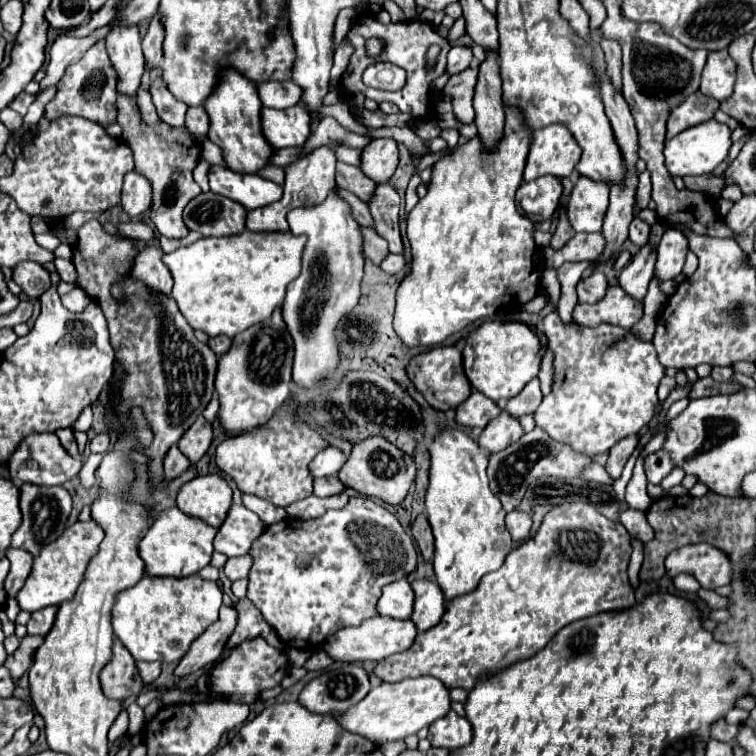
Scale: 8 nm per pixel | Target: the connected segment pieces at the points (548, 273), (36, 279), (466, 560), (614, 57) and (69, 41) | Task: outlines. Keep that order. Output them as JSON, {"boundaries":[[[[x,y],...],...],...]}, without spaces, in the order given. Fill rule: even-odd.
{"boundaries":[[[[545,268],[543,278],[541,278],[541,286],[551,294],[553,304],[557,304],[557,300],[559,300],[559,292],[561,292],[561,284],[559,284],[559,278],[557,278],[557,270],[553,270],[553,268]]],[[[19,262],[13,268],[13,280],[29,298],[39,298],[51,286],[49,270],[37,262]]],[[[445,430],[441,432],[439,438],[433,440],[429,452],[431,452],[431,472],[429,472],[429,490],[425,496],[425,506],[435,536],[433,568],[435,568],[437,584],[443,590],[445,604],[449,604],[453,598],[473,592],[485,574],[501,568],[513,544],[505,528],[505,510],[501,508],[497,496],[489,490],[489,478],[485,472],[487,454],[477,446],[477,442],[471,440],[467,434],[463,434],[461,430]]],[[[601,40],[601,48],[605,50],[607,56],[607,74],[613,80],[615,86],[622,87],[621,75],[621,44],[615,40]]],[[[103,26],[103,28],[97,28],[95,32],[91,32],[85,38],[77,38],[77,36],[71,36],[71,34],[61,34],[53,42],[53,46],[51,46],[51,52],[49,52],[51,62],[47,66],[47,76],[41,80],[41,88],[51,86],[51,84],[57,84],[59,78],[63,76],[65,68],[69,64],[81,60],[83,54],[85,54],[85,50],[89,46],[93,46],[93,42],[97,42],[97,38],[105,40],[105,34],[107,32],[109,32],[109,28]]]]}

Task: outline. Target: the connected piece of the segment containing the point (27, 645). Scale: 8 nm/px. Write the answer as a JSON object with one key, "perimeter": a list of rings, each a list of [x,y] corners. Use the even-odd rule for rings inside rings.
{"perimeter":[[[27,634],[25,638],[21,638],[19,648],[13,654],[7,656],[7,660],[5,660],[3,666],[11,672],[11,678],[13,678],[15,684],[19,684],[19,680],[21,680],[23,674],[27,674],[27,670],[31,666],[31,660],[33,660],[33,654],[41,646],[41,642],[43,642],[41,636]]]}

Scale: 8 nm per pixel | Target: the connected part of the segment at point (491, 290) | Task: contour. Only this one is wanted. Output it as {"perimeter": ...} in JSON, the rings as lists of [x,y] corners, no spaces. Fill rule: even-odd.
{"perimeter":[[[505,104],[505,136],[501,138],[501,142],[497,142],[497,150],[489,150],[489,154],[485,154],[485,150],[481,150],[481,138],[473,136],[465,144],[451,148],[441,160],[437,160],[433,164],[433,176],[431,176],[431,182],[429,182],[429,188],[427,188],[427,196],[421,198],[407,216],[407,236],[409,236],[409,244],[411,244],[413,264],[411,264],[411,272],[407,274],[407,278],[399,284],[397,310],[395,310],[395,332],[399,334],[399,338],[407,346],[427,346],[429,348],[429,346],[441,344],[451,334],[461,332],[467,324],[471,324],[479,318],[493,316],[495,310],[499,306],[507,304],[509,300],[519,298],[519,302],[529,302],[537,296],[539,278],[541,278],[541,252],[539,252],[535,238],[533,238],[533,222],[515,204],[515,190],[523,182],[523,168],[525,168],[525,162],[527,162],[527,154],[529,154],[527,150],[531,146],[531,140],[533,140],[533,130],[529,130],[529,126],[525,122],[525,114],[521,114],[521,110],[517,106]]]}

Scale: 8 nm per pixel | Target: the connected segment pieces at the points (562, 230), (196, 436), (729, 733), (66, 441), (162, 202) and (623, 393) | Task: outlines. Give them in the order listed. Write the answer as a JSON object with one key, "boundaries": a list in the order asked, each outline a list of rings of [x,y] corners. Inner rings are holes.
{"boundaries":[[[[561,206],[559,224],[557,224],[557,230],[555,230],[555,234],[553,234],[551,248],[555,248],[555,250],[561,250],[561,246],[565,246],[565,242],[569,242],[573,236],[575,236],[575,230],[569,226],[569,222],[567,222],[567,216],[565,216],[565,210],[563,210],[563,206]]],[[[199,416],[193,422],[193,426],[181,436],[181,440],[177,442],[177,448],[189,458],[191,464],[195,464],[207,454],[211,440],[213,440],[213,428],[203,416]]],[[[719,720],[719,722],[713,724],[713,728],[711,728],[711,736],[713,736],[715,740],[721,740],[721,742],[731,742],[731,740],[737,736],[737,732],[739,732],[739,728],[733,726],[733,724],[727,724],[725,720]]],[[[61,428],[61,430],[57,430],[55,434],[59,436],[59,440],[61,440],[61,446],[65,446],[65,450],[69,450],[69,454],[73,454],[73,456],[79,456],[77,442],[75,442],[75,438],[73,438],[73,432],[71,432],[71,428]]],[[[117,96],[117,124],[123,126],[123,140],[129,144],[135,156],[135,170],[145,176],[153,186],[153,204],[151,204],[151,220],[157,226],[161,236],[167,238],[185,238],[189,234],[189,228],[183,222],[183,208],[201,194],[201,188],[193,180],[191,172],[201,156],[201,146],[189,136],[187,130],[173,128],[167,124],[159,126],[147,126],[141,120],[139,106],[129,96]]],[[[557,312],[545,316],[543,324],[549,348],[555,354],[555,374],[551,394],[543,396],[535,412],[537,426],[577,452],[597,456],[649,424],[657,402],[657,386],[665,376],[665,366],[657,362],[653,344],[641,342],[629,330],[611,324],[597,328],[567,326]]]]}

